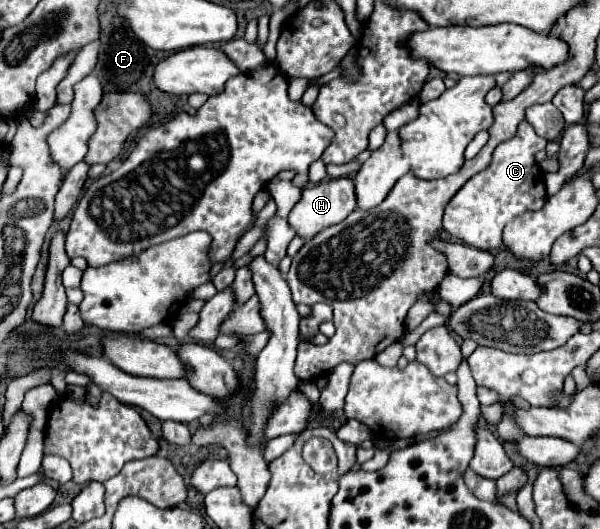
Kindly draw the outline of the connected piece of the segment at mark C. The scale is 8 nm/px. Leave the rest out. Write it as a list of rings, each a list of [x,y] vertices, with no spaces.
[[[522,120],[516,134],[496,146],[488,170],[482,170],[480,174],[472,176],[468,184],[464,184],[446,204],[442,220],[444,232],[468,246],[496,252],[502,246],[504,226],[512,218],[530,210],[538,210],[546,202],[544,174],[534,160],[534,154],[544,146],[546,140],[538,136],[526,120]]]

